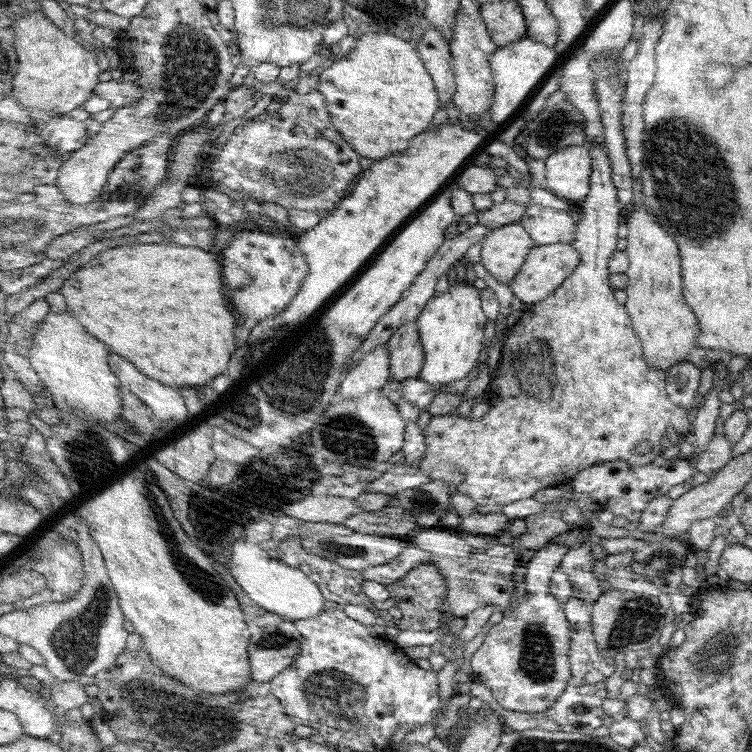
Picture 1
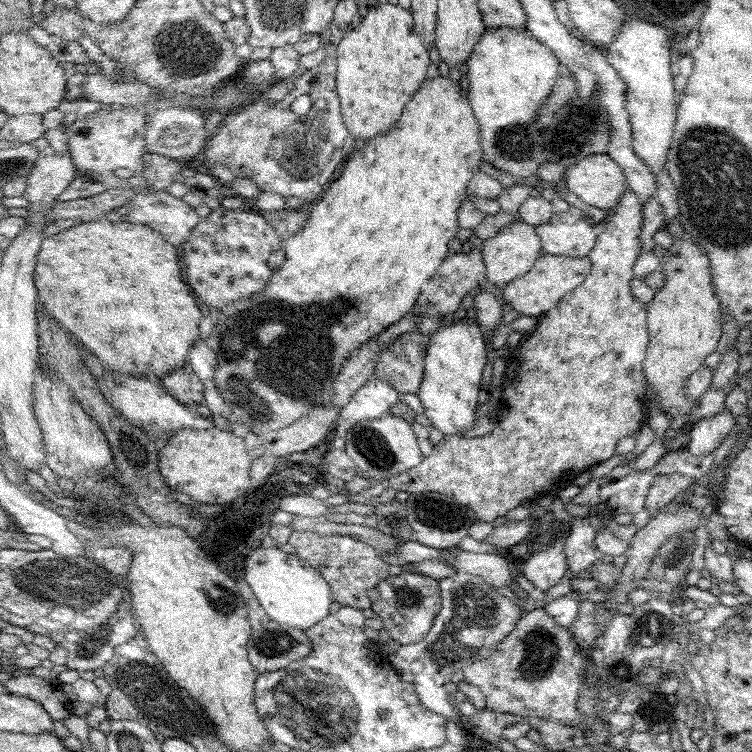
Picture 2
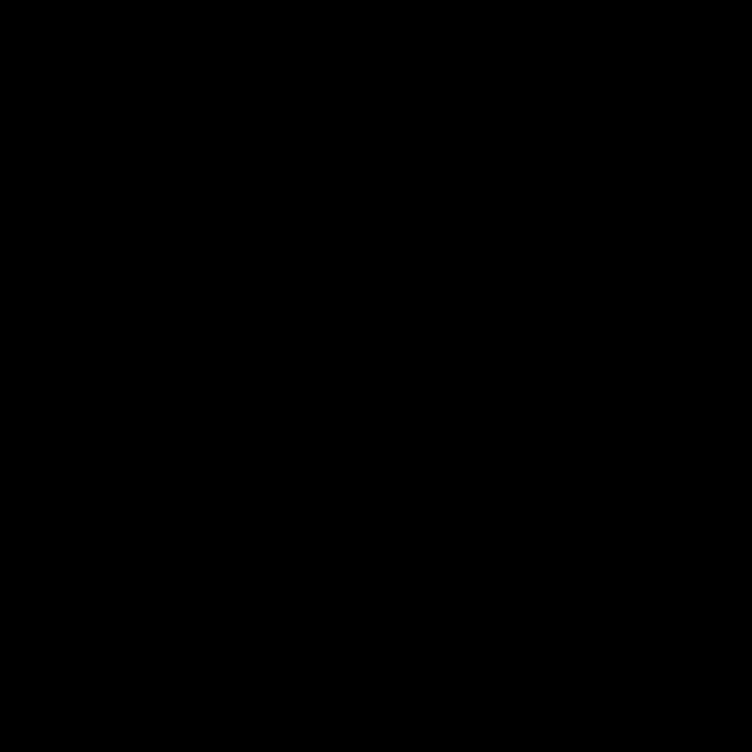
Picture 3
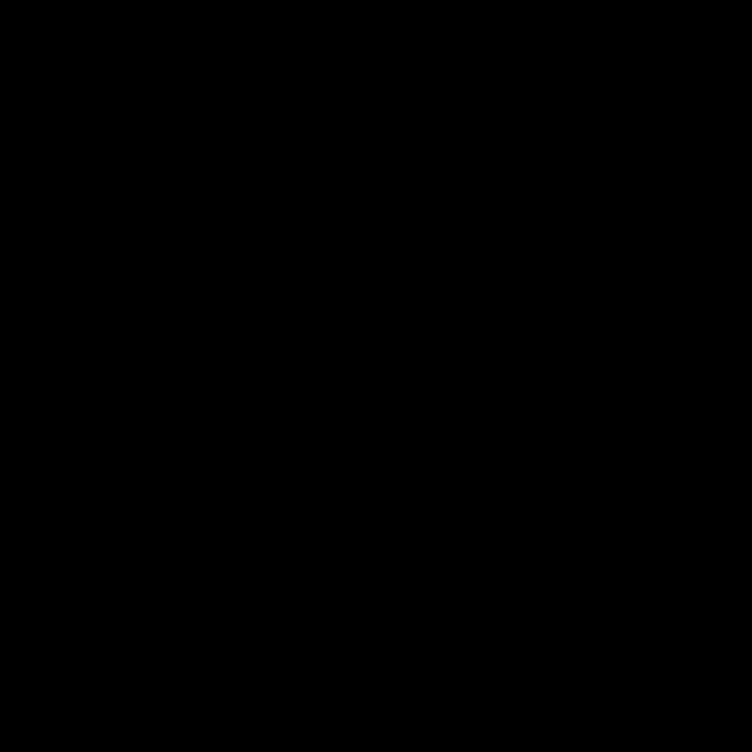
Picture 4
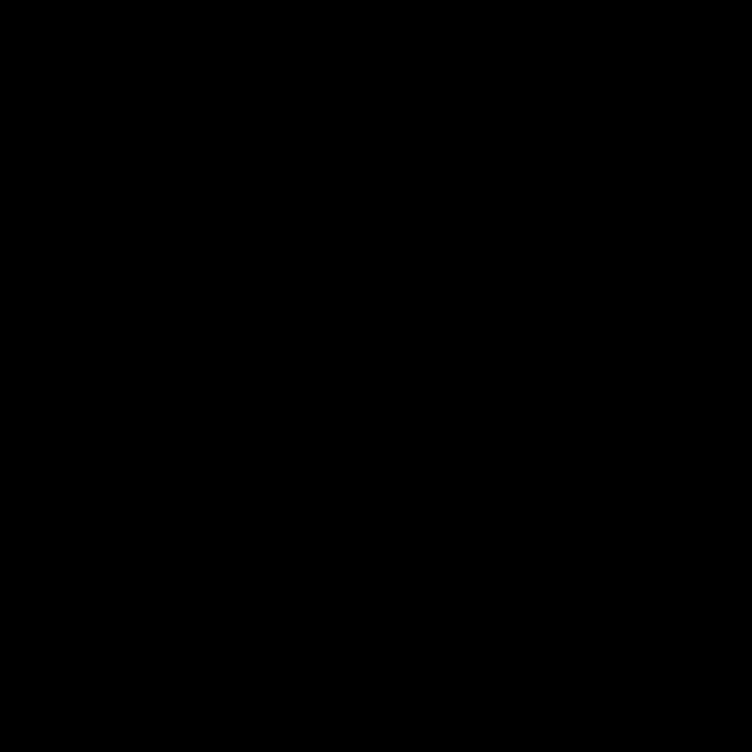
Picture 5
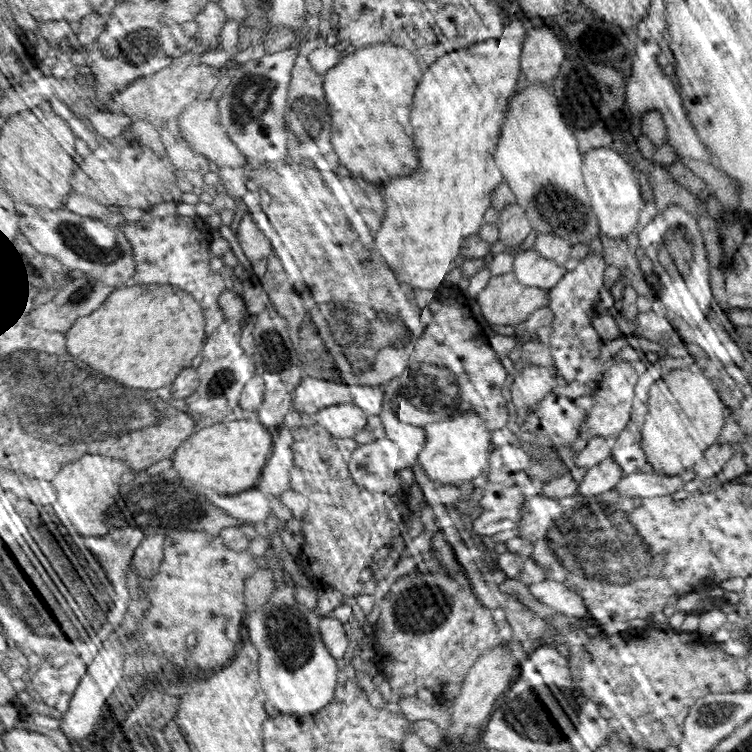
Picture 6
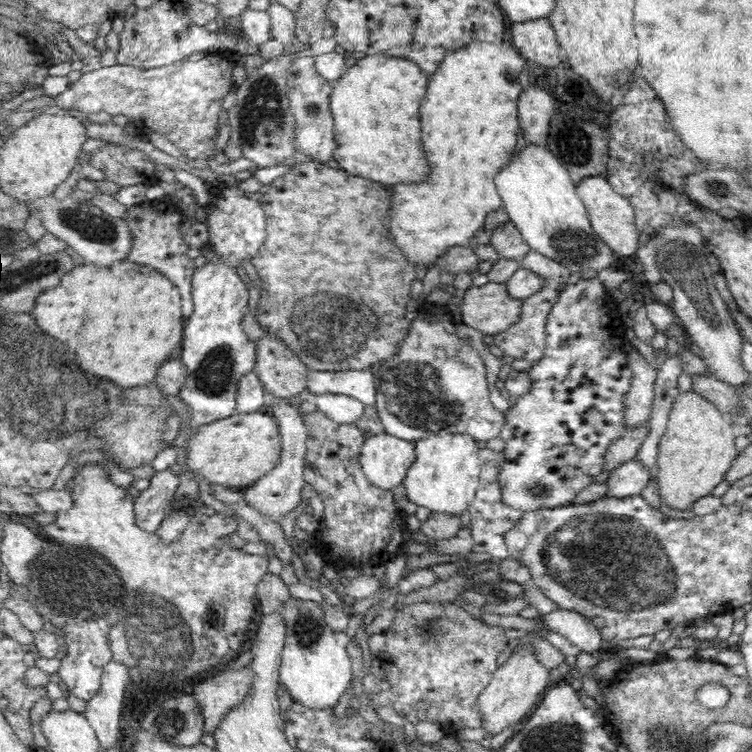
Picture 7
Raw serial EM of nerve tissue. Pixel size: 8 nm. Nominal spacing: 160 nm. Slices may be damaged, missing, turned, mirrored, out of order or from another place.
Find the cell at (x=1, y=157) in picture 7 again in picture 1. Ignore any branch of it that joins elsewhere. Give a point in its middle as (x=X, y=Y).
(x=57, y=75)

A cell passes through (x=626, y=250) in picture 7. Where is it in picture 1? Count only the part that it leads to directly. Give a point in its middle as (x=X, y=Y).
(x=569, y=172)

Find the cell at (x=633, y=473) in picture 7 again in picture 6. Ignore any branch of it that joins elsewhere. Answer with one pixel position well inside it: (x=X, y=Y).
(x=603, y=478)

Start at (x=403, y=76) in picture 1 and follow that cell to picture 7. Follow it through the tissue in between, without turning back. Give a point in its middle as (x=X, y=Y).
(x=378, y=102)

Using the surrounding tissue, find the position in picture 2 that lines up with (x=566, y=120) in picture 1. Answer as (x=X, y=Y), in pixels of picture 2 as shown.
(x=589, y=127)

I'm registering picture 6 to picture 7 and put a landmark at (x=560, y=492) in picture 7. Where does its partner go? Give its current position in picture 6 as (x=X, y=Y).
(x=558, y=479)

